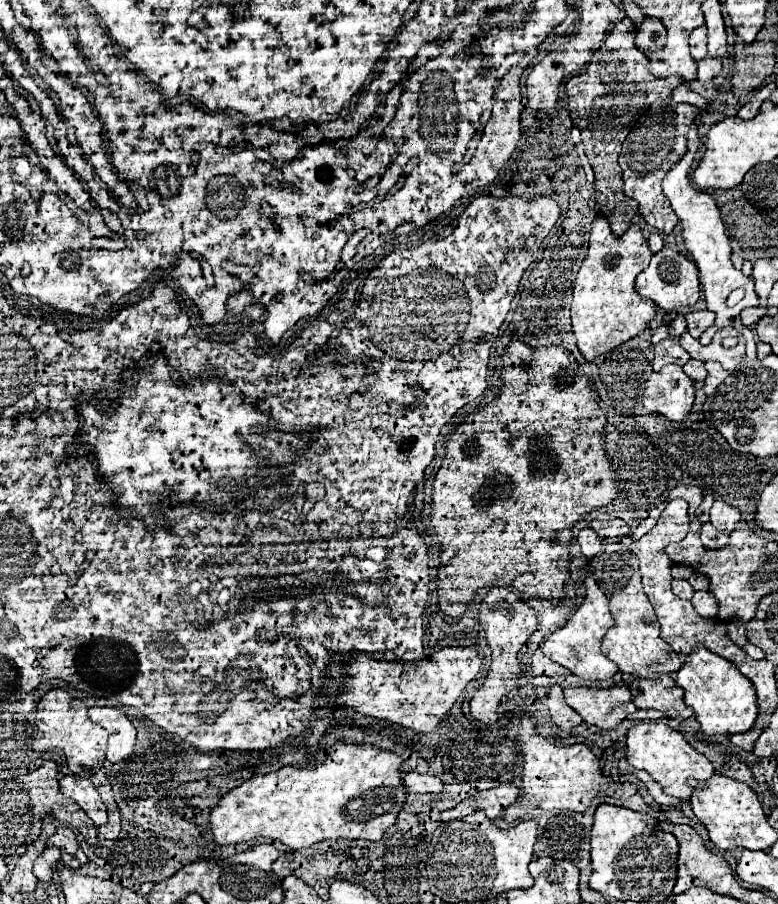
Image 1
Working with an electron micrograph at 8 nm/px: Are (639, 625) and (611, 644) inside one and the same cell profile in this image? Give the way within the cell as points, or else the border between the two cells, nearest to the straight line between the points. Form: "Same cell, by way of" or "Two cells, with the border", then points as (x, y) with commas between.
Same cell, by way of (625, 633)

